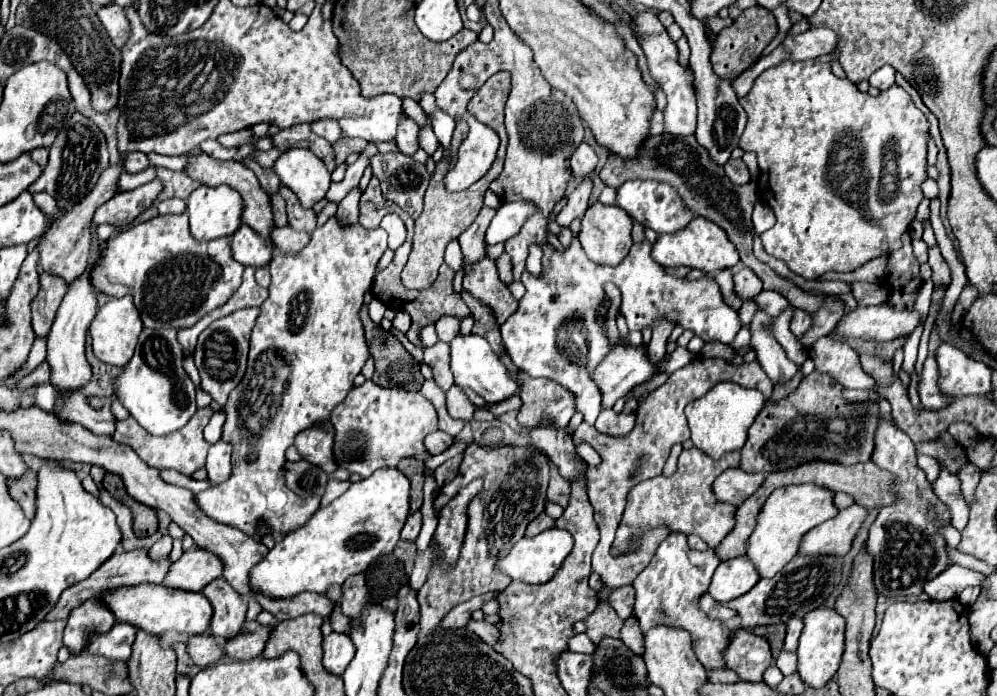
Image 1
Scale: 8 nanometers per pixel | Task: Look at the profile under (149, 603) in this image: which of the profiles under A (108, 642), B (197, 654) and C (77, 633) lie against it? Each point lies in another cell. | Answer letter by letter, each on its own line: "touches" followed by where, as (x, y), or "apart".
A: touches (127, 623)
B: touches (198, 634)
C: touches (106, 607)

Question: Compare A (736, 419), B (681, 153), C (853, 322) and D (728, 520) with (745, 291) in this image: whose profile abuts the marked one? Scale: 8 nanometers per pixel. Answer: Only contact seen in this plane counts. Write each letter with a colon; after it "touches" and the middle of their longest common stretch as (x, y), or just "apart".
A: apart
B: touches (755, 275)
C: apart
D: apart

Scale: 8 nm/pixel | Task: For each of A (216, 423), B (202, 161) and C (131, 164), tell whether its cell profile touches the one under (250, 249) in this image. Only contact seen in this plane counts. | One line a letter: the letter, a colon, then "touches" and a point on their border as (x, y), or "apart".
A: apart
B: touches (256, 231)
C: apart

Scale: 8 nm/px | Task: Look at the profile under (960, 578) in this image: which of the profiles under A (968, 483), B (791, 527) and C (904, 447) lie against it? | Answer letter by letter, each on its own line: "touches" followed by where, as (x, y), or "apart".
A: apart
B: apart
C: touches (936, 575)

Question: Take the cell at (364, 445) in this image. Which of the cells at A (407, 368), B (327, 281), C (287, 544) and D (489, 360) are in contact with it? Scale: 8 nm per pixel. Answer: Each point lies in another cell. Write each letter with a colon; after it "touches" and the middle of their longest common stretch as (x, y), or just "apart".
A: touches (393, 387)
B: touches (340, 403)
C: touches (379, 469)
D: apart

